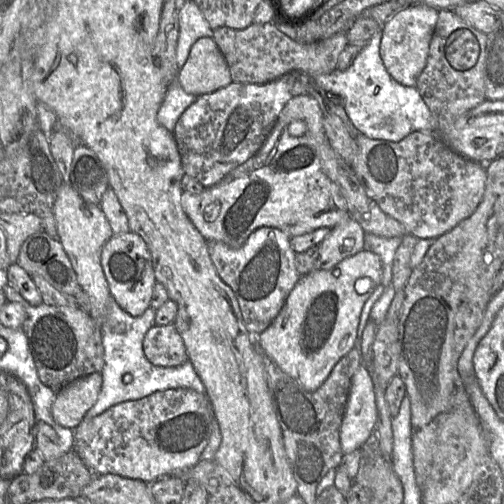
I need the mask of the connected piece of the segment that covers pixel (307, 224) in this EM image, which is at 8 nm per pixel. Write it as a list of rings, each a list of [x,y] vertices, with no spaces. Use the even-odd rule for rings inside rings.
[[[308,94],[293,96],[256,154],[201,193],[182,192],[182,208],[206,241],[220,241],[231,248],[239,248],[259,227],[277,228],[292,238],[321,227],[333,228],[350,216],[338,186],[321,169],[320,145],[329,142],[323,119],[324,114],[315,98]],[[297,120],[303,121],[307,127],[305,134],[300,137],[291,136],[288,132],[289,124]]]

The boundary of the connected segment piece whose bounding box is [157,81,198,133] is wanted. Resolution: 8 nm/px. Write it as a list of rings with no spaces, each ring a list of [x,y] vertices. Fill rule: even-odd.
[[[177,81],[170,82],[157,112],[158,122],[173,133],[179,117],[197,97],[187,93]]]

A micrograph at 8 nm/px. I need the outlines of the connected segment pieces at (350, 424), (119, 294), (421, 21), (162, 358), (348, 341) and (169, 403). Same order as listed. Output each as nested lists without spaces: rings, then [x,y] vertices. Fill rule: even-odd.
[[[362,364],[352,377],[340,428],[340,445],[344,454],[361,448],[375,430],[376,419],[373,380],[370,371]]]
[[[133,231],[113,235],[102,248],[100,262],[116,303],[132,316],[142,315],[150,307],[156,283],[151,254],[143,238]]]
[[[415,2],[396,12],[382,25],[380,56],[388,73],[398,83],[416,87],[417,80],[427,63],[429,47],[438,17],[438,9]]]
[[[173,323],[153,325],[144,336],[143,351],[155,366],[174,367],[188,360],[182,337]]]
[[[366,249],[345,258],[331,269],[311,270],[300,277],[272,323],[262,333],[256,335],[260,350],[271,357],[286,374],[296,379],[306,390],[317,390],[339,360],[356,346],[363,306],[381,284],[381,279],[380,258]]]
[[[187,388],[158,391],[138,400],[113,405],[93,418],[83,419],[73,429],[72,450],[95,476],[116,474],[152,484],[160,478],[176,476],[200,460],[208,443],[214,418],[211,402],[205,393]]]

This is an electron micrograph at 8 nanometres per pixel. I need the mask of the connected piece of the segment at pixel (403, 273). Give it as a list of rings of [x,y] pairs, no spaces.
[[[411,234],[402,237],[393,259],[392,285],[396,292],[403,290],[413,269],[424,259],[435,239],[418,239]]]

